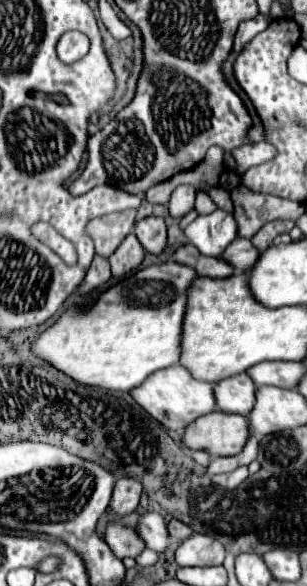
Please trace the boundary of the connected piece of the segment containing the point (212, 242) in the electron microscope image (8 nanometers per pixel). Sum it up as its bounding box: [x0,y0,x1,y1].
[185,209,237,257]

